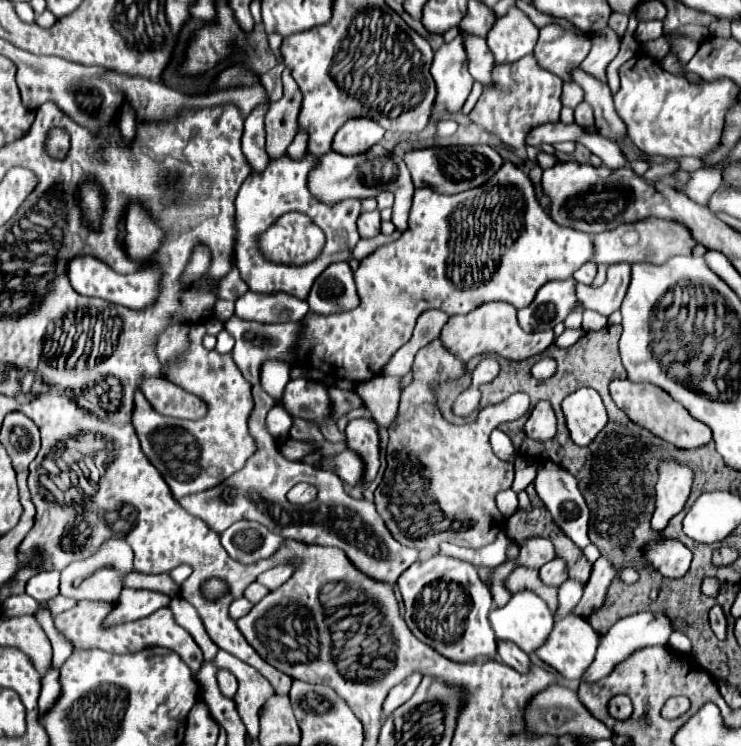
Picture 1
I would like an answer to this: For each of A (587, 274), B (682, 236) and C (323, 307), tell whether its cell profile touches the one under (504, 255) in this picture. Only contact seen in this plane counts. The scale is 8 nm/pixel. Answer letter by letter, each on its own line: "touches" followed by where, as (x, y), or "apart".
A: touches (581, 266)
B: touches (593, 247)
C: touches (346, 310)

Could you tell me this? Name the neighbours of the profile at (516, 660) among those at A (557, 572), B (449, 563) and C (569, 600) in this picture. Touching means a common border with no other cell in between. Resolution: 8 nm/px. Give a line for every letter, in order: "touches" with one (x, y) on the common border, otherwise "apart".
A: apart
B: touches (495, 648)
C: apart

